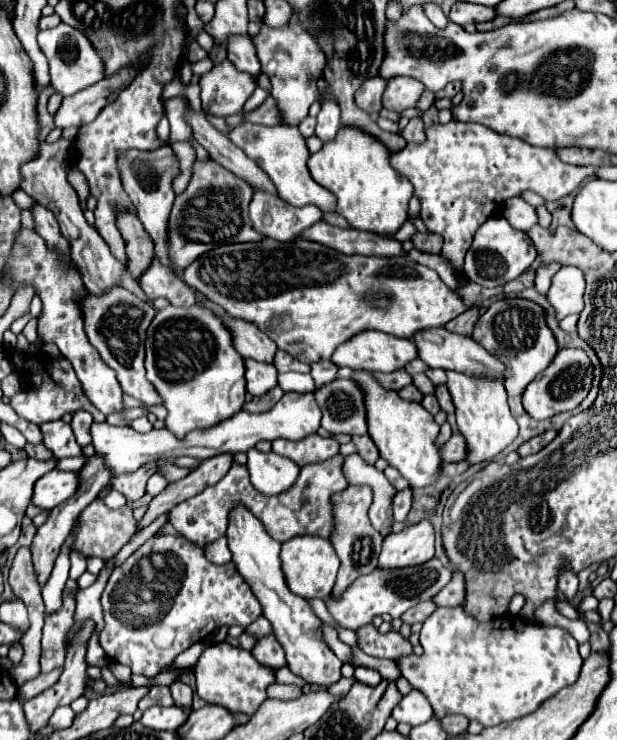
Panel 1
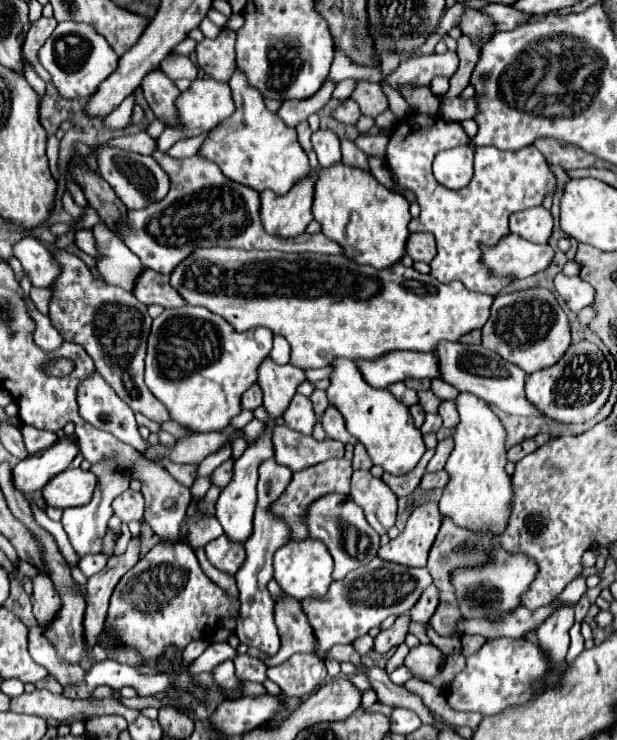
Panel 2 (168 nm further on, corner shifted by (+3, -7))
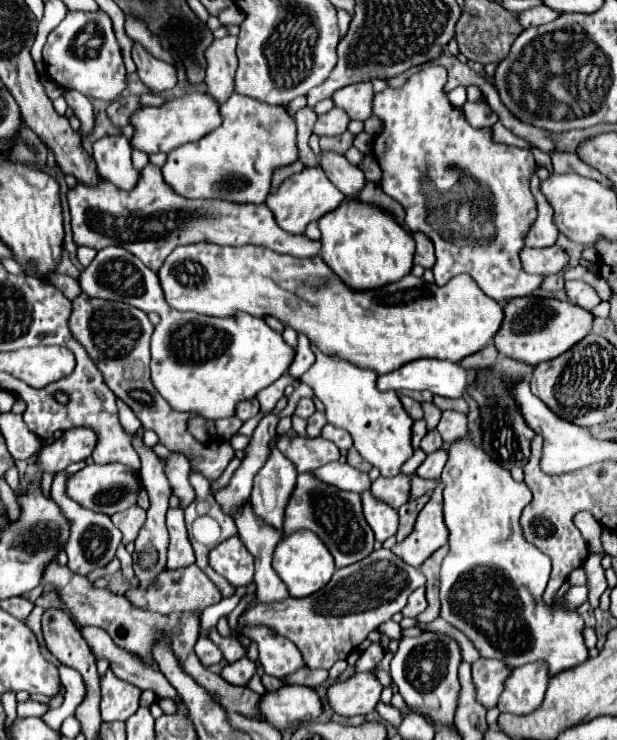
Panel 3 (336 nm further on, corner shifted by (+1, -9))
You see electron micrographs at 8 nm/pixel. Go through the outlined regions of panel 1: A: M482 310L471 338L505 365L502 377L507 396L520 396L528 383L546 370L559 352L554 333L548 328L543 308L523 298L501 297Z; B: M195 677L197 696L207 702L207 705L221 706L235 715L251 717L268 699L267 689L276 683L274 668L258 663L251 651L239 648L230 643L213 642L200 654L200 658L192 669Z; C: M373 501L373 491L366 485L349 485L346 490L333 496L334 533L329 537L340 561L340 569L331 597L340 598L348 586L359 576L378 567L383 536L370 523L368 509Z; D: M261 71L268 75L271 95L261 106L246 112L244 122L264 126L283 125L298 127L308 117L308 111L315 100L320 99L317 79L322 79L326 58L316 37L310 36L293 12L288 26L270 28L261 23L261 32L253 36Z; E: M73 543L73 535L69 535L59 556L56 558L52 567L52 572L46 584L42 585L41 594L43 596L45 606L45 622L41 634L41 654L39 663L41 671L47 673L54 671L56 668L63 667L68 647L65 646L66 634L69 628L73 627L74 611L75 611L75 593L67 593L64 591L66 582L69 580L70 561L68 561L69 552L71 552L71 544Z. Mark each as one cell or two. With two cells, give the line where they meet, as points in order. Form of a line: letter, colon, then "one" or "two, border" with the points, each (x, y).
A: one
B: one
C: one
D: two, border (272, 95), (280, 115), (281, 124)
E: two, border (63, 590), (61, 607), (45, 616)

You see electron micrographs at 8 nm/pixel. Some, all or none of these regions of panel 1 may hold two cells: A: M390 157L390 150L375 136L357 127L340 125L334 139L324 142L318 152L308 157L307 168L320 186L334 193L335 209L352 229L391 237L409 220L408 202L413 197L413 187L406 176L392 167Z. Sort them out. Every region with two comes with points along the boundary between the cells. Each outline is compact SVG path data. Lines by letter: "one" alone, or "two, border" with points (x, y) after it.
A: one

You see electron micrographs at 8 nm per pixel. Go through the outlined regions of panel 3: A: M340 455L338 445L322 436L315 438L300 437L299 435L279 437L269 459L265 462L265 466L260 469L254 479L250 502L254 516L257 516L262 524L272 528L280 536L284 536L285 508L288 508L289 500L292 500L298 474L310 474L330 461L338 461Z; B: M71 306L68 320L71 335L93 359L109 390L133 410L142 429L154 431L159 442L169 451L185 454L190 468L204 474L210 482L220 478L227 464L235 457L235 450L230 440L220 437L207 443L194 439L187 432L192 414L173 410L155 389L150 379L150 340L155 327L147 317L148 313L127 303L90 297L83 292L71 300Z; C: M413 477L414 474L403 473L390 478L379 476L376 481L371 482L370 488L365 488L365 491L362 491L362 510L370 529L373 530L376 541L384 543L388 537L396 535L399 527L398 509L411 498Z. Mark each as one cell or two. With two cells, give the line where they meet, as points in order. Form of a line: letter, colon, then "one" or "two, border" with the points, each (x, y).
A: two, border (275, 448), (292, 462), (298, 473)
B: one
C: two, border (370, 487), (370, 491), (375, 496), (391, 504), (397, 510)

